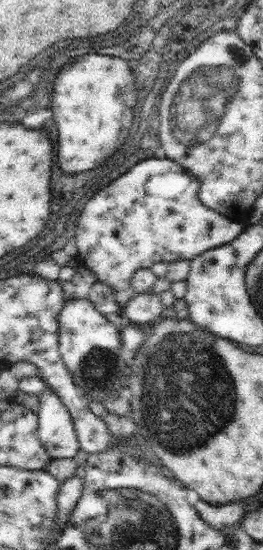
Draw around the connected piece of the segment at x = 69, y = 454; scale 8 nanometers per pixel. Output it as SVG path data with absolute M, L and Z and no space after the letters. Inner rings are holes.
M49 387L38 395L38 435L52 458L73 458L81 447L67 407Z

